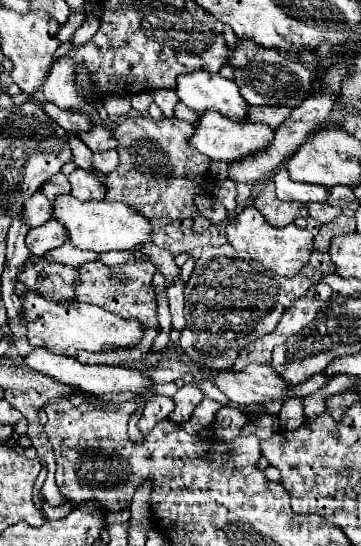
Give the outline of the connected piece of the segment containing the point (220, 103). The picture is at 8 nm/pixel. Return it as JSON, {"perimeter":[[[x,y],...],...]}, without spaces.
{"perimeter":[[[194,71],[178,77],[176,85],[178,99],[198,113],[214,109],[230,117],[232,121],[240,121],[246,117],[248,107],[238,93],[238,85],[218,73]]]}

